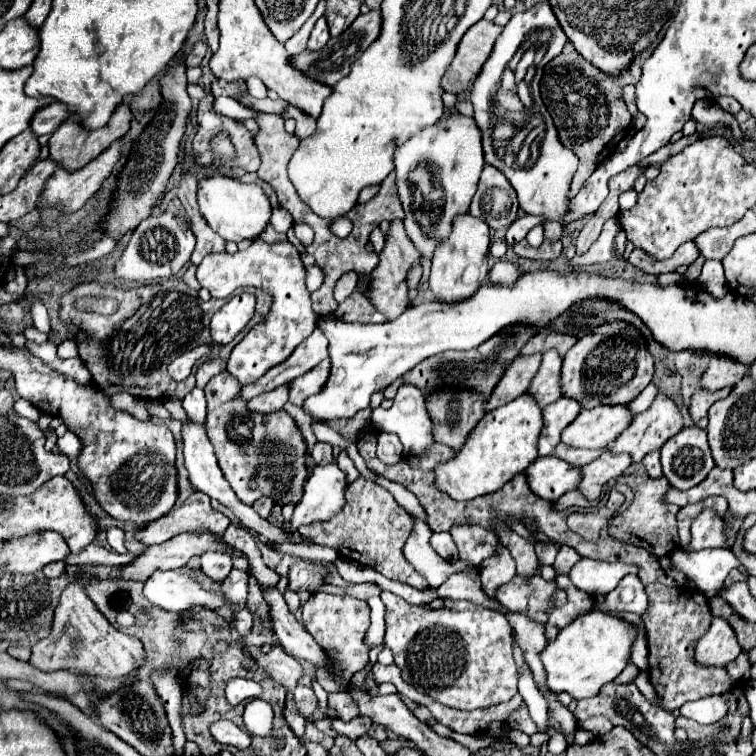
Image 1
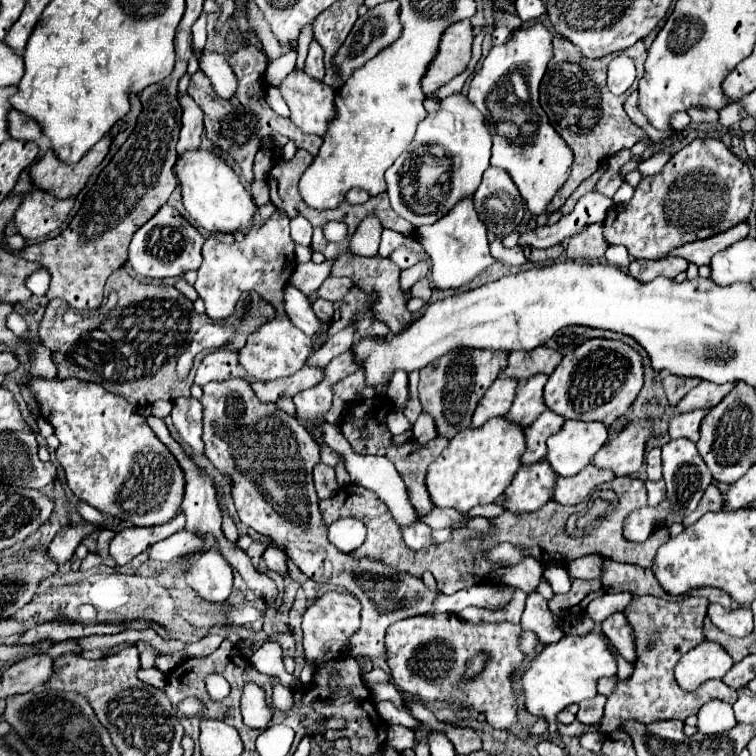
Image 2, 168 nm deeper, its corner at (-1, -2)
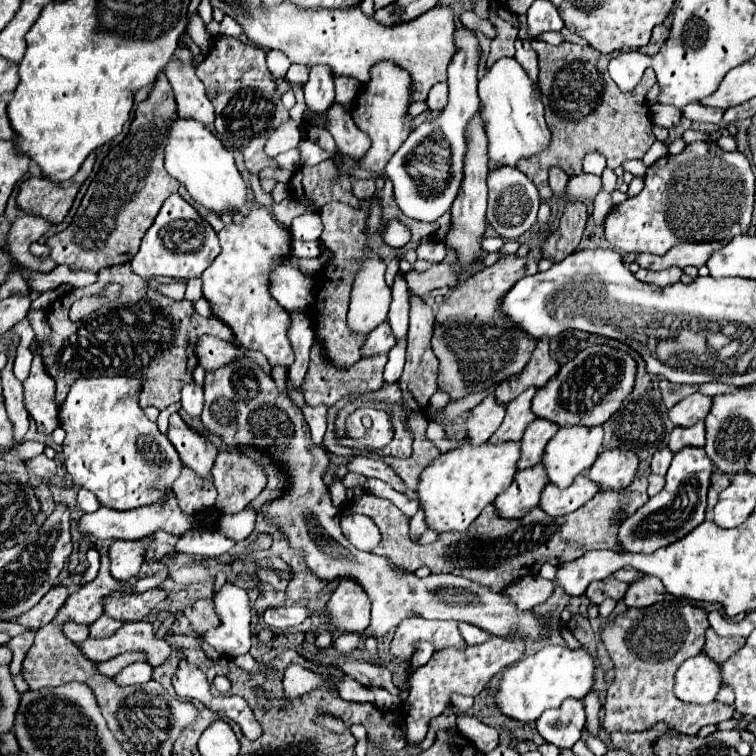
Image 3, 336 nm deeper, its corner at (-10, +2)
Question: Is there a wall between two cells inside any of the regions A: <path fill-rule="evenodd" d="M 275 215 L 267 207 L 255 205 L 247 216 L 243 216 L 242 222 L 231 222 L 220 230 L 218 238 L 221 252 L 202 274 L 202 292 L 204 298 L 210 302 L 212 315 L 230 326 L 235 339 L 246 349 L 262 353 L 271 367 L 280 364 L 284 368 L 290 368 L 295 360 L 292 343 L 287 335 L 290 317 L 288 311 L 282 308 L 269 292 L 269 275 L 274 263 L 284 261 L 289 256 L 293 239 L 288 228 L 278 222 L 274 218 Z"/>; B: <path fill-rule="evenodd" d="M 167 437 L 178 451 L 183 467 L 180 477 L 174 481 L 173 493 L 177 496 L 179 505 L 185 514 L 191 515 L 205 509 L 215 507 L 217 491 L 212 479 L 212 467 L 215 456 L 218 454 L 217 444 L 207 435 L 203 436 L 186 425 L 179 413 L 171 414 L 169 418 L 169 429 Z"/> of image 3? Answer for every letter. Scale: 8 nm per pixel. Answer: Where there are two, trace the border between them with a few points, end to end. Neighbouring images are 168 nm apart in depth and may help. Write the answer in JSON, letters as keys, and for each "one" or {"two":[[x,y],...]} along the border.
{"A":"one","B":{"two":[[183,467],[187,466],[198,476],[212,481]]}}

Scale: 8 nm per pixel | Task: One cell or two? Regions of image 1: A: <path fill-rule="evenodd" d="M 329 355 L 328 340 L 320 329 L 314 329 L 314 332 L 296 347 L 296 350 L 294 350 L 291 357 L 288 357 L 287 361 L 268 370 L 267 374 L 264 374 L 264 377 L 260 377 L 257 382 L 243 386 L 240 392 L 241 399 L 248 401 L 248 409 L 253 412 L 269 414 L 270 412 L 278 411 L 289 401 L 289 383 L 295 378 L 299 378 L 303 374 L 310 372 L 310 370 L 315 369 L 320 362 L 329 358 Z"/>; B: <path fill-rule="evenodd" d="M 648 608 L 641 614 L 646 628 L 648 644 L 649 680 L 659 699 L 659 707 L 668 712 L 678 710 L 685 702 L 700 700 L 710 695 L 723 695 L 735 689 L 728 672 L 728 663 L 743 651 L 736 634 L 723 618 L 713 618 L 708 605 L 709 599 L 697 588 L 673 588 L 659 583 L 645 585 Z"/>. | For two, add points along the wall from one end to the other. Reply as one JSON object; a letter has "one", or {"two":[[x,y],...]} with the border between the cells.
{"A":{"two":[[288,385],[279,385],[269,391],[259,393],[248,401]]},"B":{"two":[[713,618],[707,630],[697,640],[692,651],[692,660],[697,665],[726,669]]}}

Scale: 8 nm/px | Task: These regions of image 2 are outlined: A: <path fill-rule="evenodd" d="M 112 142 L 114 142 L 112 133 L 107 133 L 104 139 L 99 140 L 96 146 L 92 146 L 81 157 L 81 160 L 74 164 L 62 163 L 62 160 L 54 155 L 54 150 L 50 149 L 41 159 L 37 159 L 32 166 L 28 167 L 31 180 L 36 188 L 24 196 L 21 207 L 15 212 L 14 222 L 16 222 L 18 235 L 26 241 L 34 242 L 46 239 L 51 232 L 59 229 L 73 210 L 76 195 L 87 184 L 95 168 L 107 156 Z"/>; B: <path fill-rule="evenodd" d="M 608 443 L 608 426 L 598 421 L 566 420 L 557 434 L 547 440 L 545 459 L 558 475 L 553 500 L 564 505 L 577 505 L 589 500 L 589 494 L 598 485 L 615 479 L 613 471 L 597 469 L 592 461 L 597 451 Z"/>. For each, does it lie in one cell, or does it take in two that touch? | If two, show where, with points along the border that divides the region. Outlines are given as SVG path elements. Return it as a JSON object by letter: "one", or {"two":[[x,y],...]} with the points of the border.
{"A":{"two":[[36,188],[48,191],[58,198],[75,197]]},"B":{"two":[[591,463],[587,463],[575,474],[558,477]]}}

